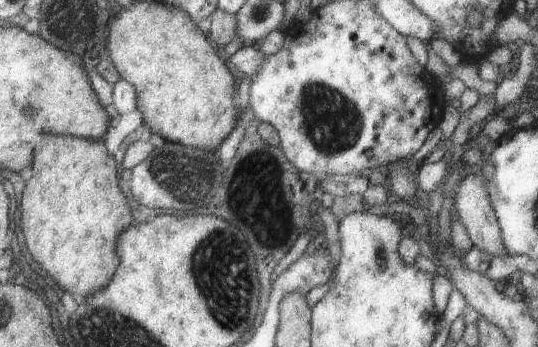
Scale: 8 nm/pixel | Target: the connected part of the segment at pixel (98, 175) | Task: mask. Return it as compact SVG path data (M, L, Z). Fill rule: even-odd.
M61 135L51 136L51 140L47 140L47 144L43 148L37 148L37 158L35 158L35 164L33 164L33 178L29 178L27 186L24 187L21 201L21 220L23 220L21 226L23 226L23 233L26 237L28 250L31 250L31 254L39 260L40 266L47 270L51 276L55 276L55 280L59 282L59 286L63 286L65 290L69 290L71 294L75 296L87 296L87 294L93 294L101 288L105 288L112 278L112 274L116 272L120 258L117 254L117 236L124 232L125 229L133 226L133 209L135 204L131 201L131 196L127 196L121 185L125 185L127 182L121 179L121 164L119 164L119 174L117 174L117 157L118 154L109 154L105 142L99 142L95 139L78 137L75 135Z

